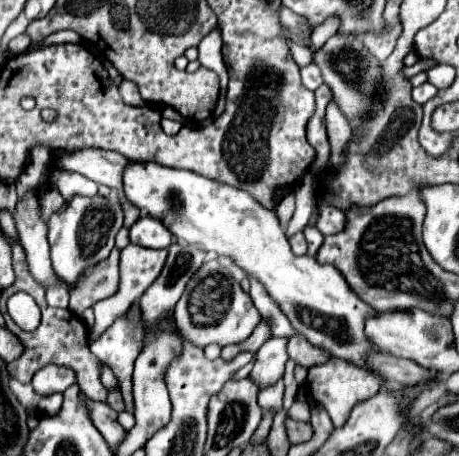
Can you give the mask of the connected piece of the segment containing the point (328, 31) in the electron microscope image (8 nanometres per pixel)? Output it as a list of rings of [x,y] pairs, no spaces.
[[[329,16],[323,24],[319,24],[311,34],[311,42],[313,42],[311,50],[321,48],[335,32],[339,32],[339,26],[341,26],[341,18],[337,18],[337,16]]]

